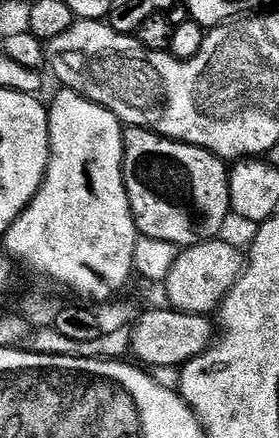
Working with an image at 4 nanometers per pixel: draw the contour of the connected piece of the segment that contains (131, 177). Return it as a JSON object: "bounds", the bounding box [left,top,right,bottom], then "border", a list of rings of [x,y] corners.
{"bounds":[122,126,231,248],"border":[[[140,126],[129,127],[124,134],[122,175],[126,181],[130,211],[134,213],[134,223],[138,225],[139,235],[143,238],[168,240],[179,248],[213,242],[225,228],[226,217],[231,217],[227,163],[218,155],[202,150],[199,146],[189,146],[186,142],[163,138],[153,130],[143,130]]]}

